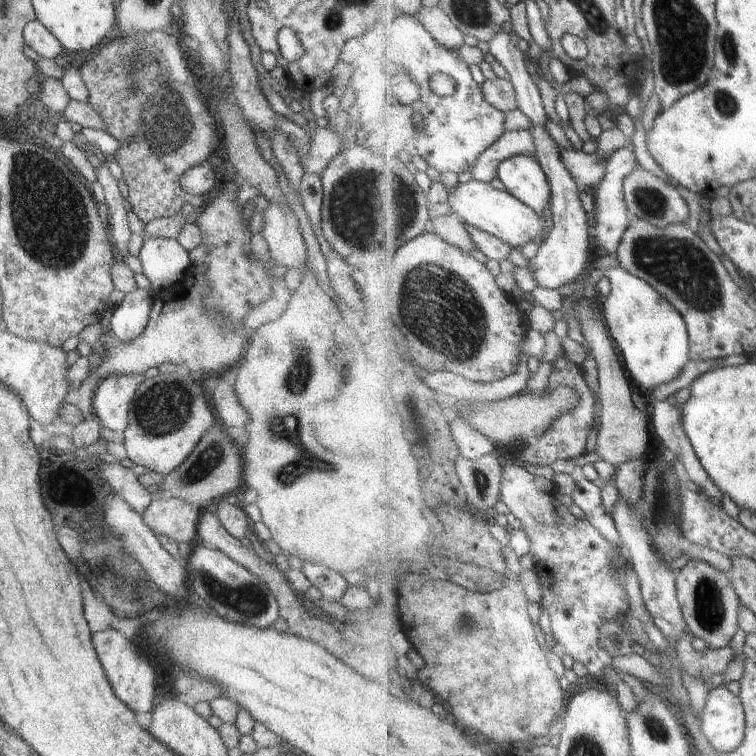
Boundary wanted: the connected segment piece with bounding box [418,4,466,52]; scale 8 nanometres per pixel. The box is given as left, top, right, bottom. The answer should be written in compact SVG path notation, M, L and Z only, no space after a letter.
M440 4L428 8L424 6L418 14L423 26L442 44L447 48L459 52L460 48L466 44L464 42L465 33L456 27L452 18L444 12Z

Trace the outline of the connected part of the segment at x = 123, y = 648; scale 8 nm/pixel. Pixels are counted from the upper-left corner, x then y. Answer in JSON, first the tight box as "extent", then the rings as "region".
{"extent":[91,630,155,713],"region":[[[118,630],[94,632],[91,634],[91,642],[108,683],[116,696],[136,713],[151,712],[155,697],[155,673],[142,656],[140,648],[128,641]]]}

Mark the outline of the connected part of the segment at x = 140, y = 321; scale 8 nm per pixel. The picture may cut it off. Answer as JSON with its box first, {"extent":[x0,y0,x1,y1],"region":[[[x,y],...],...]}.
{"extent":[111,288,154,341],"region":[[[147,288],[132,290],[124,296],[120,306],[112,309],[111,331],[112,341],[132,341],[138,338],[150,319],[154,293]]]}

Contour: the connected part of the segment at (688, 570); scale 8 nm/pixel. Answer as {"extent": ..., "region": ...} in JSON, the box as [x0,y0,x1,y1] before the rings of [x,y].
{"extent":[677,560,743,649],"region":[[[702,560],[688,562],[677,573],[678,600],[694,636],[705,641],[710,649],[728,647],[736,632],[742,629],[739,619],[743,604],[732,584],[730,573],[722,572],[716,566]]]}

